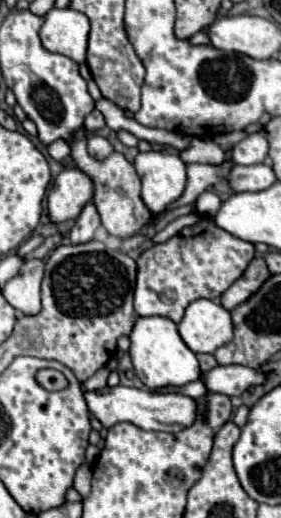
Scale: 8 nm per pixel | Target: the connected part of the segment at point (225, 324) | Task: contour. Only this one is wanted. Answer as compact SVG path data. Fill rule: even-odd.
M194 300L178 324L178 332L192 352L214 354L232 340L230 312L214 300Z

